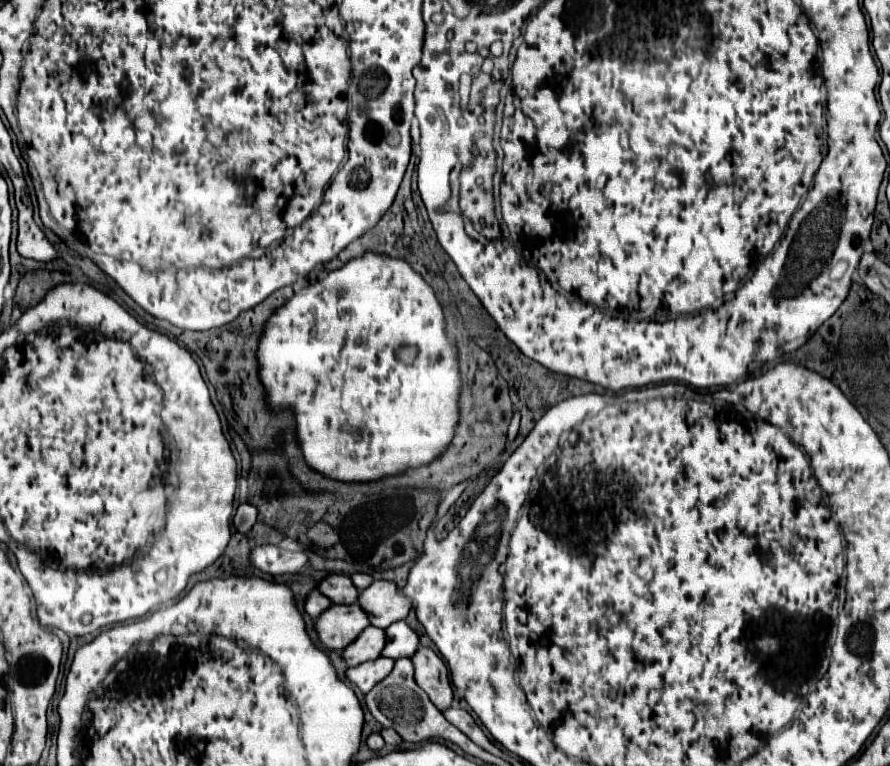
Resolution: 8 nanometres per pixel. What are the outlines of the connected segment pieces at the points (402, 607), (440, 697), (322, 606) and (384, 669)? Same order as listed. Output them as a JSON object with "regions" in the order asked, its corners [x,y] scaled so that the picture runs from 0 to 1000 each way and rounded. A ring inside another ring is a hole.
{"regions":[[[[422,757],[409,773],[404,773],[402,786],[411,796],[416,815],[425,820],[434,820],[447,809],[454,809],[463,794],[461,781],[456,781],[445,760]]],[[[472,843],[470,851],[463,856],[465,872],[467,872],[467,890],[470,896],[483,909],[483,914],[488,916],[488,922],[492,927],[503,927],[510,911],[508,903],[508,893],[503,885],[503,872],[499,869],[499,864],[483,849]]],[[[353,770],[353,773],[348,773],[348,778],[344,781],[342,796],[346,799],[346,804],[357,807],[357,804],[360,804],[362,799],[366,799],[371,791],[373,791],[373,786],[371,786],[364,775],[360,775],[357,770]]],[[[422,859],[422,862],[416,862],[411,867],[404,867],[404,869],[398,869],[398,872],[391,872],[391,885],[396,893],[400,893],[407,903],[416,903],[420,898],[420,893],[429,890],[438,875],[443,872],[443,862],[440,859]]]]}

